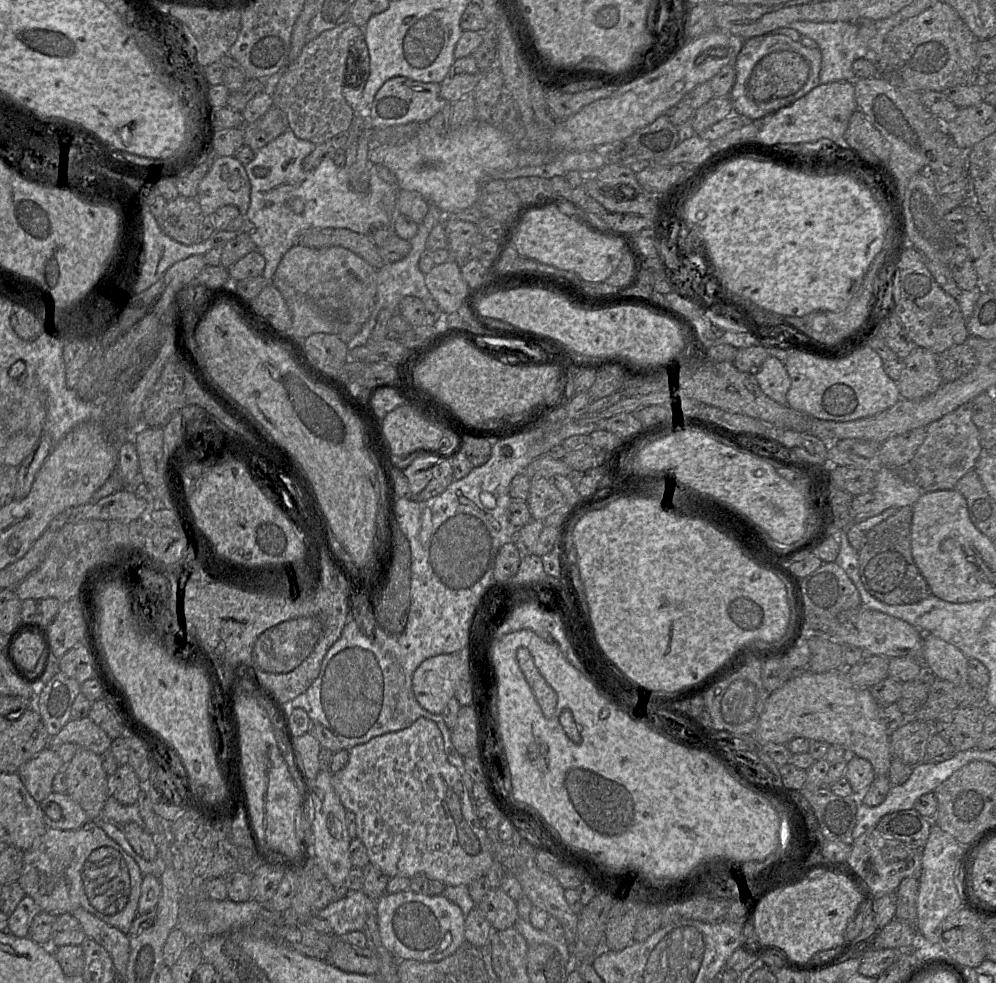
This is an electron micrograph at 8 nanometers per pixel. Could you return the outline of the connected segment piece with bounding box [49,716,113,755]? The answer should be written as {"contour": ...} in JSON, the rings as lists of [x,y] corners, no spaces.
{"contour":[[[87,716],[82,719],[71,719],[57,735],[50,738],[49,747],[57,751],[64,743],[75,743],[101,755],[111,748],[112,741],[99,725]]]}

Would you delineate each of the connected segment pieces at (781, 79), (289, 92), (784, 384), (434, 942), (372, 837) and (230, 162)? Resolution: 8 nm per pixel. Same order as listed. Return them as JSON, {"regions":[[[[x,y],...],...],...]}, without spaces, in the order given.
{"regions":[[[[774,51],[754,66],[747,82],[747,94],[755,102],[790,96],[805,85],[809,73],[809,63],[798,52]]],[[[350,20],[343,22],[308,42],[297,59],[289,63],[281,73],[266,78],[263,92],[270,94],[273,104],[285,113],[288,128],[297,138],[318,145],[350,128],[357,114],[343,95],[343,78],[350,47],[361,34],[363,27]]],[[[769,355],[754,376],[765,395],[780,405],[786,405],[791,380],[783,362]]],[[[410,889],[385,893],[376,901],[375,915],[381,941],[397,960],[438,962],[465,941],[465,916],[458,905],[443,895],[427,896]]],[[[421,717],[408,728],[389,732],[374,737],[367,743],[354,746],[349,751],[349,760],[345,767],[339,772],[332,774],[331,783],[345,809],[353,812],[356,816],[357,837],[366,847],[370,863],[389,878],[401,876],[411,879],[418,873],[424,873],[429,878],[438,880],[446,886],[468,886],[472,881],[485,876],[494,861],[493,832],[487,831],[478,818],[476,802],[473,801],[472,795],[466,789],[458,770],[447,759],[442,733],[437,724],[429,719]]],[[[217,156],[198,185],[196,199],[204,213],[213,214],[225,205],[234,205],[246,216],[251,185],[245,167],[235,156]]]]}

